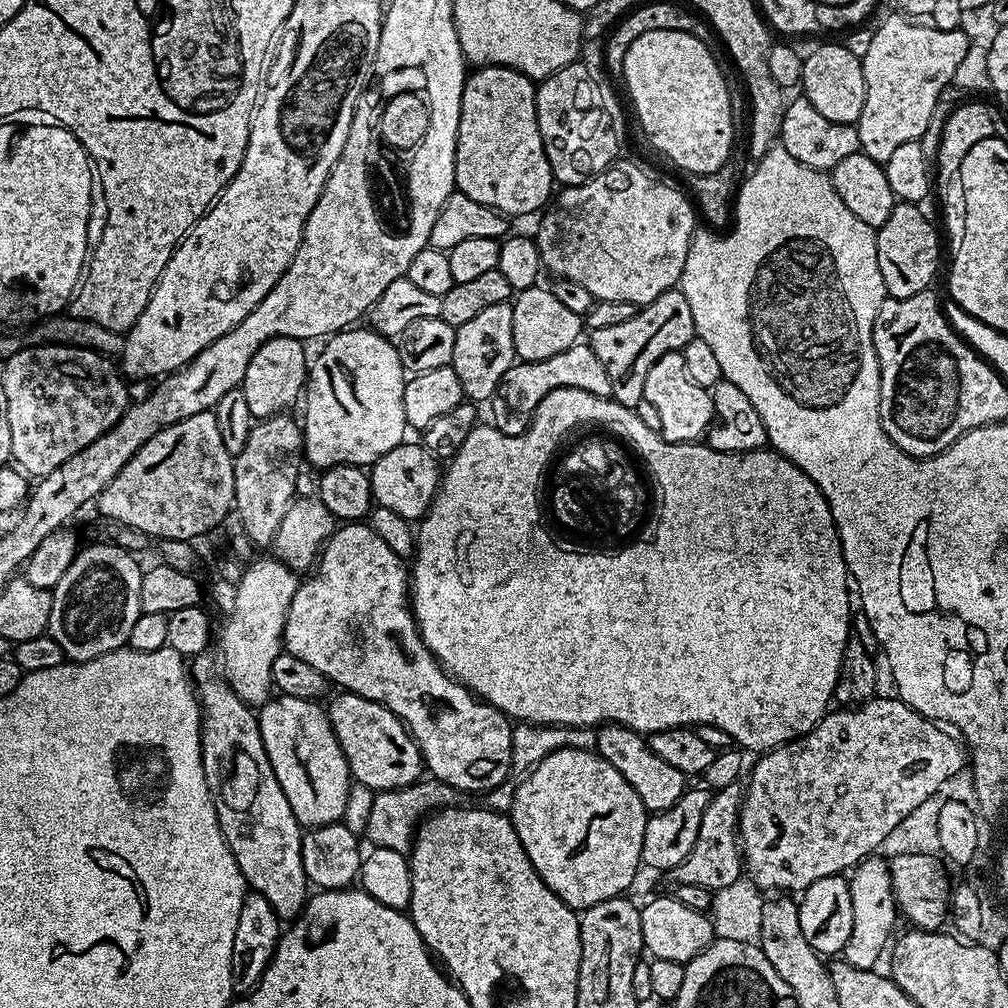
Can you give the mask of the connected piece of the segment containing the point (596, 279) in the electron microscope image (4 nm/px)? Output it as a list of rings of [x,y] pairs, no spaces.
[[[620,163],[609,164],[603,172],[590,177],[584,184],[561,187],[550,207],[539,217],[540,225],[534,231],[534,239],[540,263],[547,271],[549,268],[553,272],[553,277],[586,286],[593,301],[630,302],[643,306],[679,285],[680,275],[686,266],[688,246],[698,228],[698,212],[693,201],[687,195],[684,197],[678,189],[655,180],[636,164]]]

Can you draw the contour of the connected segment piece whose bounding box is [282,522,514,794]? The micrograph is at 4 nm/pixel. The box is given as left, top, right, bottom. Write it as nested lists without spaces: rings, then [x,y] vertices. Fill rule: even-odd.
[[[344,522],[333,531],[332,536],[324,545],[319,557],[318,567],[311,573],[312,577],[301,586],[300,589],[291,593],[288,605],[288,618],[284,624],[283,647],[290,655],[300,658],[311,666],[314,670],[318,670],[319,674],[325,676],[333,685],[338,686],[345,692],[353,692],[367,700],[378,702],[382,706],[386,706],[393,712],[397,718],[407,726],[409,734],[416,740],[416,745],[420,747],[420,752],[424,756],[424,767],[435,779],[448,783],[450,786],[465,794],[479,792],[485,794],[492,788],[498,787],[504,781],[509,779],[512,772],[512,729],[513,721],[505,716],[503,712],[499,712],[495,704],[488,704],[485,700],[475,696],[473,692],[464,684],[460,684],[453,676],[445,672],[444,667],[433,658],[432,651],[424,644],[424,639],[420,636],[420,628],[416,624],[415,615],[410,607],[410,572],[406,567],[405,561],[394,554],[394,550],[390,550],[390,546],[386,546],[386,542],[382,542],[382,538],[378,538],[378,534],[374,534],[371,523],[368,522]]]

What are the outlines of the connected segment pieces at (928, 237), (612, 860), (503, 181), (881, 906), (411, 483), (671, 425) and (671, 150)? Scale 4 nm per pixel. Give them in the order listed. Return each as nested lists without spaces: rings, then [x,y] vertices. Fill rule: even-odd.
[[[897,202],[894,206],[894,210],[890,214],[888,218],[886,218],[886,222],[882,222],[882,226],[880,228],[875,229],[876,233],[876,253],[878,254],[878,270],[882,270],[882,282],[884,283],[884,291],[891,298],[910,298],[910,294],[918,294],[919,292],[927,292],[929,289],[933,287],[932,279],[936,276],[936,267],[940,264],[940,244],[942,248],[942,240],[936,237],[936,228],[931,224],[930,221],[924,217],[923,207],[914,205],[914,204],[906,204],[903,202]]]
[[[573,748],[554,750],[521,780],[524,781],[515,785],[510,819],[526,850],[526,858],[530,858],[548,889],[573,910],[585,910],[607,899],[623,897],[635,882],[636,871],[642,868],[642,834],[646,834],[650,815],[642,806],[642,798],[630,790],[630,782],[595,751]]]
[[[480,66],[473,72],[462,90],[456,188],[509,218],[539,213],[553,195],[554,177],[536,121],[537,85],[513,68]]]
[[[873,854],[863,860],[860,861],[859,864],[856,865],[855,868],[851,869],[850,875],[847,877],[848,881],[848,889],[850,890],[850,911],[851,911],[851,917],[854,918],[854,922],[850,925],[850,938],[846,942],[846,946],[844,947],[844,951],[842,953],[842,960],[843,963],[849,964],[850,966],[854,966],[855,968],[871,968],[875,969],[877,967],[876,964],[880,960],[880,955],[887,953],[890,948],[890,941],[893,939],[892,931],[896,928],[896,920],[898,921],[898,909],[896,906],[896,899],[894,898],[894,890],[892,889],[892,879],[890,878],[890,870],[888,869],[888,860],[882,858],[882,860],[879,860],[879,855]]]
[[[405,442],[399,444],[390,454],[382,454],[376,464],[371,465],[372,498],[379,507],[394,510],[403,520],[419,522],[423,520],[436,497],[442,479],[442,468],[436,457],[428,453],[423,443]]]
[[[681,351],[664,354],[646,374],[644,400],[653,404],[660,416],[660,436],[671,444],[693,443],[701,439],[715,421],[711,391],[690,382]]]
[[[650,30],[650,34],[642,34],[642,38],[634,38],[634,42],[630,42],[630,50],[626,50],[624,59],[622,79],[636,107],[641,130],[666,159],[685,168],[688,174],[713,172],[729,163],[732,135],[736,132],[732,125],[732,96],[720,73],[720,64],[712,57],[708,46],[705,41],[678,30]]]

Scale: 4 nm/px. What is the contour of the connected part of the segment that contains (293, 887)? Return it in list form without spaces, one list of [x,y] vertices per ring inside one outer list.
[[[212,654],[195,657],[190,664],[190,675],[194,681],[195,687],[198,689],[198,699],[203,712],[202,716],[202,733],[200,735],[200,745],[202,746],[204,758],[204,773],[206,774],[206,782],[212,789],[212,800],[216,804],[216,813],[218,814],[218,822],[222,834],[226,838],[226,842],[230,846],[230,850],[234,854],[234,858],[238,862],[238,870],[242,870],[244,875],[244,883],[253,892],[260,892],[266,898],[266,902],[270,902],[270,906],[274,906],[276,913],[280,915],[281,921],[291,922],[304,911],[304,905],[308,903],[310,895],[310,885],[308,875],[302,866],[302,826],[296,821],[294,810],[290,810],[290,802],[286,802],[286,794],[282,794],[282,786],[278,786],[278,778],[274,778],[274,770],[270,766],[270,758],[266,754],[266,746],[262,742],[262,734],[260,733],[260,722],[257,713],[242,699],[237,693],[232,691],[232,685],[220,673],[220,668],[216,665],[216,660]]]

